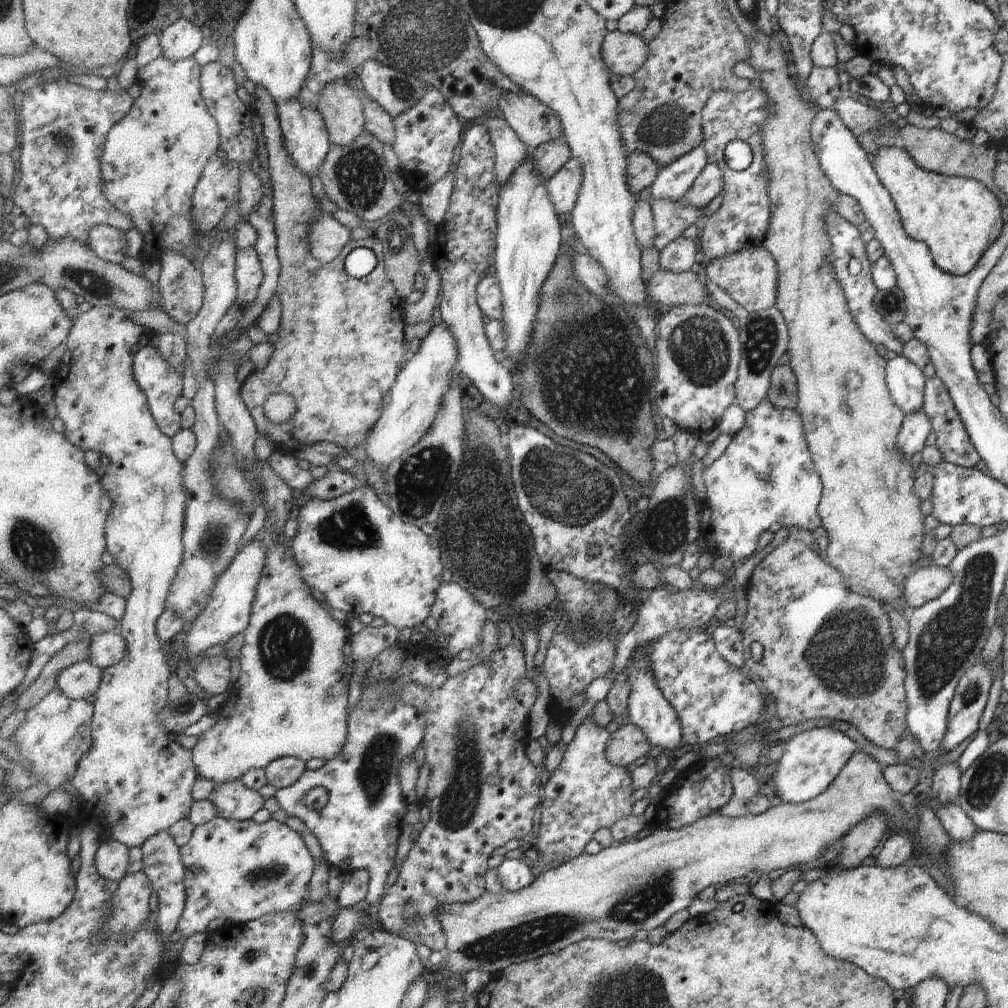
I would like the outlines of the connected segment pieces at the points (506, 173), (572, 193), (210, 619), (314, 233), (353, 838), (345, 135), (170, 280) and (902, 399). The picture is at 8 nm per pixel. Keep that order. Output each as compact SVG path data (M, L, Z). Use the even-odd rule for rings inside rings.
M490 116L484 123L491 134L495 150L495 176L499 186L511 182L515 170L530 160L531 150L515 134L515 130L507 124L504 117Z
M571 158L563 169L546 184L553 206L558 214L573 214L583 188L585 170L583 162Z
M255 536L243 546L231 566L217 580L217 585L209 596L205 610L199 614L199 618L193 622L187 634L187 652L189 652L189 656L185 658L187 664L197 659L197 656L200 658L201 652L205 652L208 648L221 646L229 642L233 636L241 632L246 633L255 605L257 588L265 569L265 560L267 560L267 552Z
M319 214L317 222L311 229L311 250L317 260L333 262L337 256L349 245L351 230L337 222L332 214Z
M375 688L365 690L363 700L357 702L355 710L350 713L349 738L343 750L337 758L326 762L318 770L306 770L306 772L293 784L286 788L277 789L274 794L275 800L291 817L297 817L306 825L309 831L315 835L322 848L323 858L331 867L338 869L346 876L357 870L366 869L370 873L368 896L366 903L373 907L381 903L387 878L396 865L397 850L399 850L399 836L404 828L403 818L413 806L403 792L401 784L401 762L405 758L413 758L419 744L424 742L426 736L427 721L423 714L419 714L417 708L401 702L401 698L375 698ZM311 788L325 788L328 791L327 805L321 809L311 809L305 806L305 796Z
M344 80L327 84L318 102L332 146L349 146L366 130L364 106L359 94Z
M167 252L162 257L163 274L159 280L164 311L183 326L193 322L201 312L205 297L203 274L181 252Z
M901 355L886 362L885 387L903 414L922 412L925 379L920 369Z

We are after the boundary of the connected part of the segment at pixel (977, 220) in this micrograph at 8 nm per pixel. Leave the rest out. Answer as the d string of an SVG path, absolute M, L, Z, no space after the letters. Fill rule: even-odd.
M893 146L875 150L875 154L870 157L867 155L867 158L877 179L891 196L903 232L911 240L923 242L927 246L933 265L938 270L953 276L968 274L969 270L977 265L985 250L999 238L1003 226L1000 202L995 194L989 192L981 182L976 182L971 178L925 171L917 167L902 148L898 149Z

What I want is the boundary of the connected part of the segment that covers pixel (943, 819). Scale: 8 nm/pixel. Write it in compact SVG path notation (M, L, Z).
M955 804L937 806L935 816L939 820L943 831L948 835L948 838L955 840L955 842L969 840L969 836L973 836L978 830L972 825L971 820L965 815L965 812Z

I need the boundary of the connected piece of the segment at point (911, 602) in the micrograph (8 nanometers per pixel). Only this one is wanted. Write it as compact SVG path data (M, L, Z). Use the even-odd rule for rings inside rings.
M929 565L911 572L903 580L903 600L907 610L915 609L936 598L951 584L951 572L946 567Z

